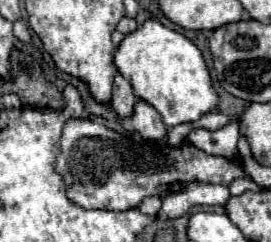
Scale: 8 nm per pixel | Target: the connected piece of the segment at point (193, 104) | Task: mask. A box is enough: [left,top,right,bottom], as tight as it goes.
[113,19,219,127]

